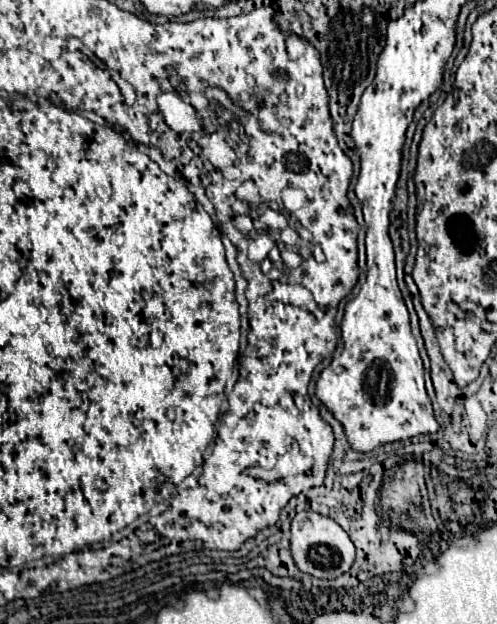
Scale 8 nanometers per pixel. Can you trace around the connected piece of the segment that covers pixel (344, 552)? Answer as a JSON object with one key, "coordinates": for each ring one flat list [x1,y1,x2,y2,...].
{"coordinates":[[299,512,293,518,289,542,291,542,291,554,295,566,313,578,321,578,321,580,339,578,351,568,355,560,355,546,347,536,347,532,335,520,325,518,317,512]]}

